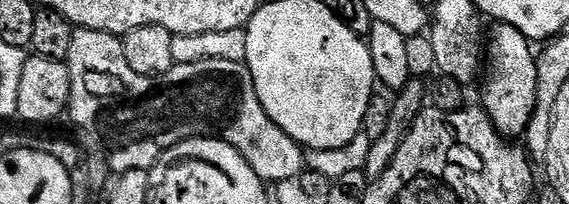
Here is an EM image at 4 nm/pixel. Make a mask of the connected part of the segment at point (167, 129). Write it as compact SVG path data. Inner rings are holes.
M77 28L72 34L70 55L68 56L66 64L70 71L70 91L72 92L70 117L72 113L73 123L81 125L84 129L96 129L100 125L100 120L104 120L104 133L90 134L88 137L88 145L94 152L101 153L101 155L104 156L104 161L113 169L113 174L119 175L129 173L130 171L138 171L139 169L151 170L152 166L160 160L160 157L166 150L183 141L189 141L191 137L216 137L218 140L225 141L226 144L232 145L234 151L238 151L242 155L242 159L246 159L246 163L250 163L254 175L258 175L260 180L265 183L291 181L299 178L300 174L306 169L305 150L297 141L290 139L290 135L286 135L286 131L282 131L282 127L278 127L278 123L274 123L274 119L270 119L270 115L266 115L266 111L258 99L258 91L254 91L254 83L252 82L251 75L248 73L247 64L227 62L226 59L210 58L205 61L186 63L185 65L175 64L170 71L166 71L160 77L143 77L142 75L138 75L138 71L134 71L130 67L130 63L126 63L124 42L117 34L82 28Z

